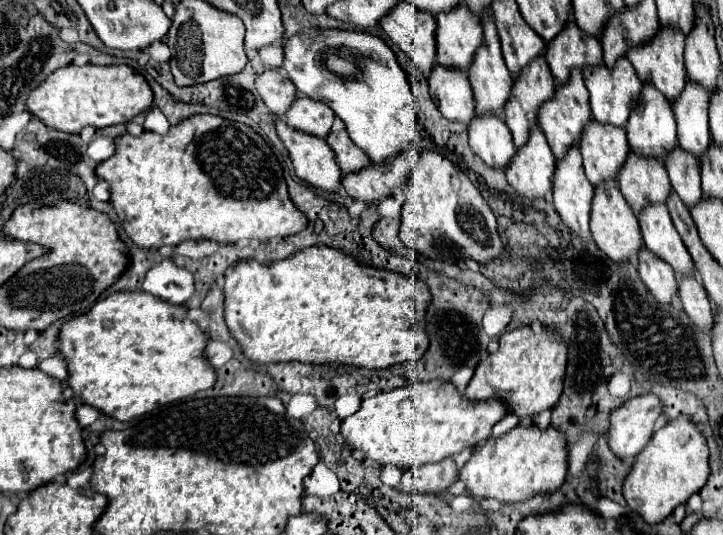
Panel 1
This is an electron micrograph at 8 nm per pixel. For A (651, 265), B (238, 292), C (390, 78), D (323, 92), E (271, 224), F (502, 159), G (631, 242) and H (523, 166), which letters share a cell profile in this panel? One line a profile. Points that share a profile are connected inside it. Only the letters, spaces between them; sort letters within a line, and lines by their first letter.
A
B
C D
E
F
G
H

